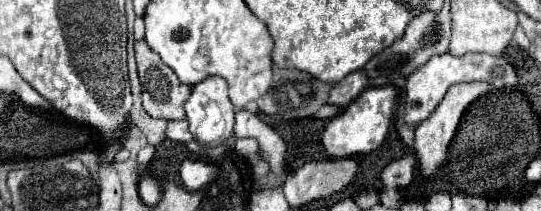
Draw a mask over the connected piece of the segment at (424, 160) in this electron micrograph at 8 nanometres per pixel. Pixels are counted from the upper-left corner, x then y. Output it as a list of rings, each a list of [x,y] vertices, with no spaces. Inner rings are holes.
[[[469,82],[469,84],[457,84],[457,86],[451,86],[447,96],[443,98],[443,102],[437,106],[437,110],[433,112],[431,118],[427,118],[425,122],[421,122],[417,128],[415,128],[415,142],[413,142],[413,150],[415,150],[415,156],[417,156],[417,166],[419,166],[419,172],[423,176],[433,176],[437,172],[437,168],[441,168],[445,164],[445,158],[447,158],[447,148],[457,132],[457,126],[461,122],[461,116],[463,112],[469,108],[471,102],[475,102],[479,96],[483,96],[485,92],[489,92],[491,86],[487,82]]]

